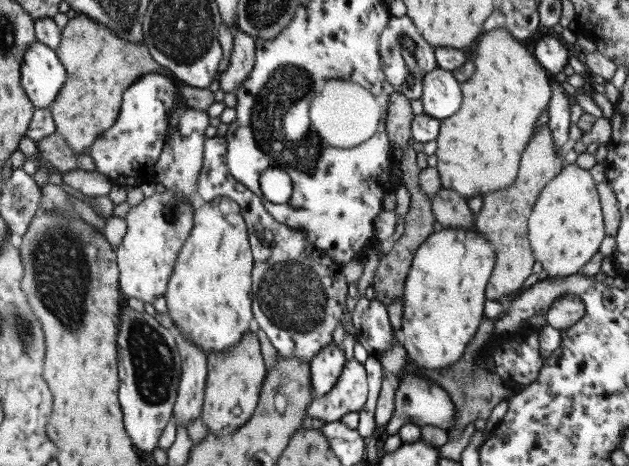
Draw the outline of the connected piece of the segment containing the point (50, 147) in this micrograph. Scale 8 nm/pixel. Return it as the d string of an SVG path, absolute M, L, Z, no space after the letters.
M53 133L37 141L37 148L61 174L71 172L79 167L79 157L67 144L61 133Z

